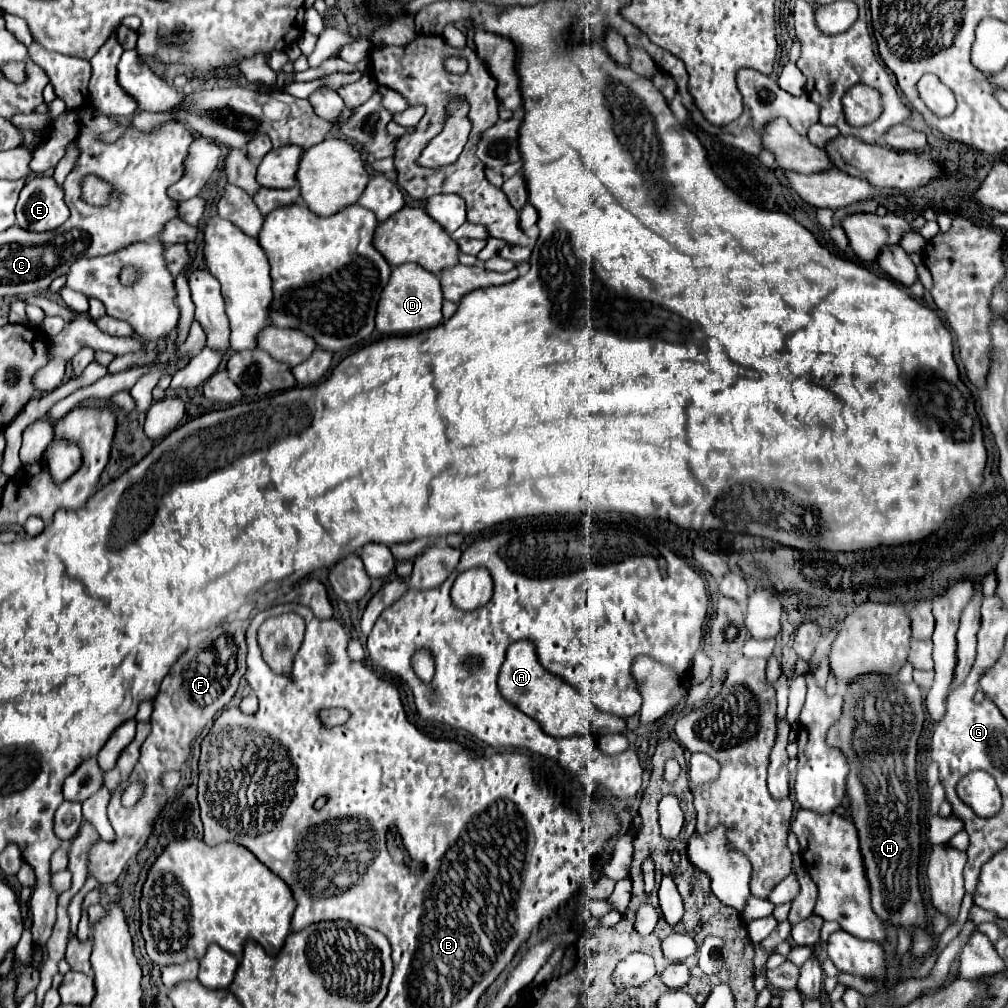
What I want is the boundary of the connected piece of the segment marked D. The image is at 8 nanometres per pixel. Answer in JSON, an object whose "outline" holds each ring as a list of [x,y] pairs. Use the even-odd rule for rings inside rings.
{"outline":[[[403,263],[393,269],[391,281],[385,285],[381,293],[377,305],[375,329],[381,335],[409,335],[409,333],[437,327],[443,319],[441,303],[443,303],[443,293],[441,293],[439,277],[429,271],[423,271],[423,267],[419,267],[417,263]]]}

